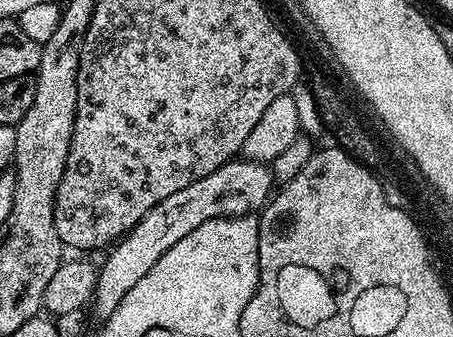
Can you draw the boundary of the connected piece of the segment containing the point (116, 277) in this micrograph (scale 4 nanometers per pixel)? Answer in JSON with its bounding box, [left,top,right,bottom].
[91,158,274,314]

